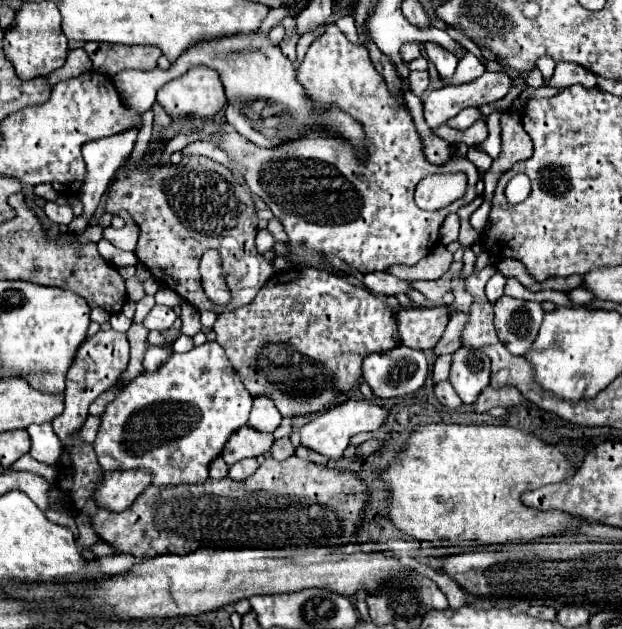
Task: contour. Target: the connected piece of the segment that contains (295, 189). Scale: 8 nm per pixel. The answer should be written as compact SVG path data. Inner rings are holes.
M328 23L322 37L318 37L310 45L302 65L298 67L298 81L304 85L308 95L316 99L316 103L336 103L340 109L348 111L354 119L364 123L364 129L368 133L368 163L364 163L364 167L356 163L356 155L352 155L348 147L340 147L336 139L328 139L328 135L320 135L320 131L308 131L308 135L304 135L304 139L298 139L296 143L284 143L284 147L264 151L260 147L254 147L254 143L248 143L244 137L236 135L236 131L226 125L224 135L218 143L240 165L250 191L258 195L272 209L274 217L278 217L284 225L284 231L288 235L286 259L292 265L304 263L310 267L326 269L326 257L338 257L346 261L348 267L360 273L388 271L388 267L392 265L416 265L438 243L438 231L446 215L456 213L460 207L476 199L476 183L480 179L478 169L466 157L454 157L452 153L444 165L434 165L426 159L422 139L416 131L410 111L400 105L398 99L388 91L384 77L374 69L368 57L368 49L348 41L348 37L336 27L336 23ZM454 171L462 171L468 177L468 189L464 197L438 211L418 209L418 205L414 203L414 189L418 181L432 173Z

